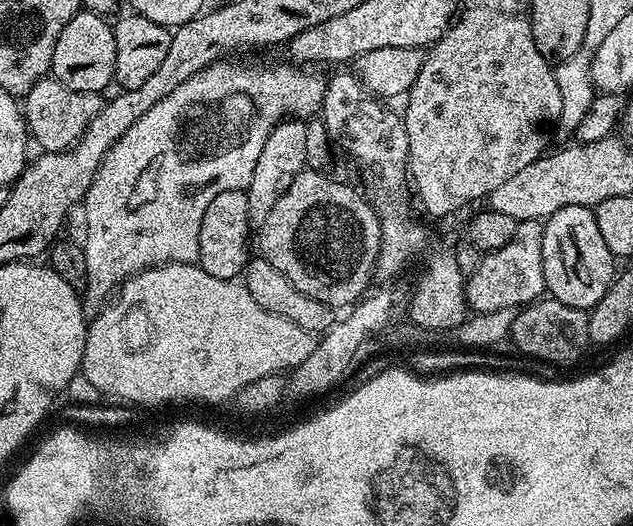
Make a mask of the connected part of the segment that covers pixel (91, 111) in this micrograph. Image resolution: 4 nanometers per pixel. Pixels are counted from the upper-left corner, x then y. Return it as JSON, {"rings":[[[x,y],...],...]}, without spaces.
{"rings":[[[54,76],[42,78],[22,99],[23,120],[27,124],[27,133],[40,147],[40,151],[52,154],[76,146],[79,138],[89,128],[89,122],[97,112],[101,112],[105,98],[102,93],[77,92],[58,82]]]}

